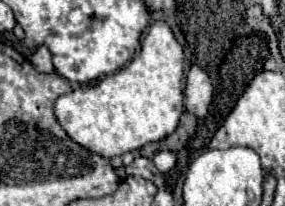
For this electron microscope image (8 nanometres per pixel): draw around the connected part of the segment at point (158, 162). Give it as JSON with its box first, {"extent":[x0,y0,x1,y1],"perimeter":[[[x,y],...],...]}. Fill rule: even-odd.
{"extent":[153,151,176,173],"perimeter":[[[162,151],[155,155],[153,161],[156,168],[161,173],[167,173],[174,167],[174,163],[176,163],[176,155],[170,153],[170,151]]]}

